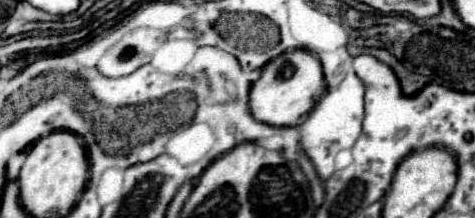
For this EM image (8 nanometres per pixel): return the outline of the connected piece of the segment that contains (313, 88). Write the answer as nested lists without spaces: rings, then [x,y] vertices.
[[[295,49],[285,51],[283,55],[271,59],[263,67],[261,77],[251,85],[249,107],[251,115],[261,123],[273,127],[293,127],[301,115],[313,109],[313,105],[319,101],[323,93],[325,93],[325,79],[319,59],[305,49]]]

